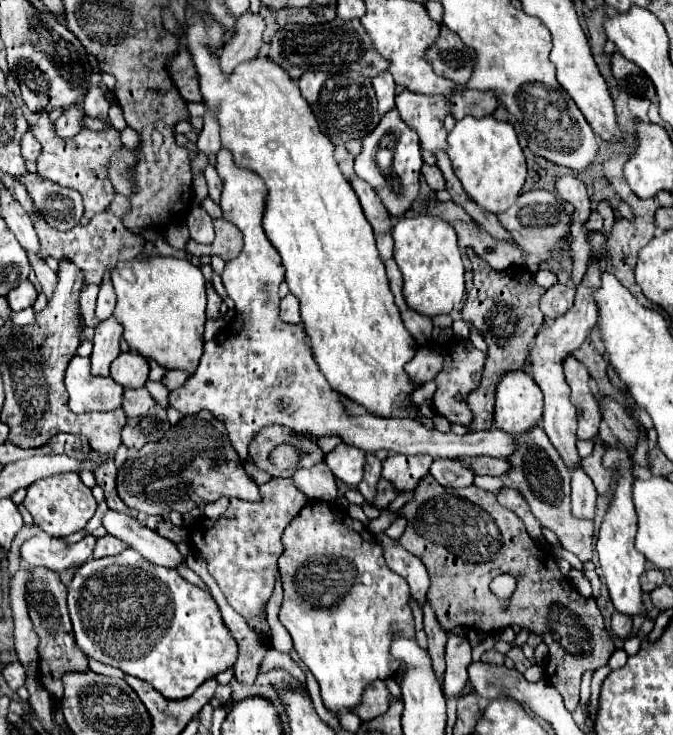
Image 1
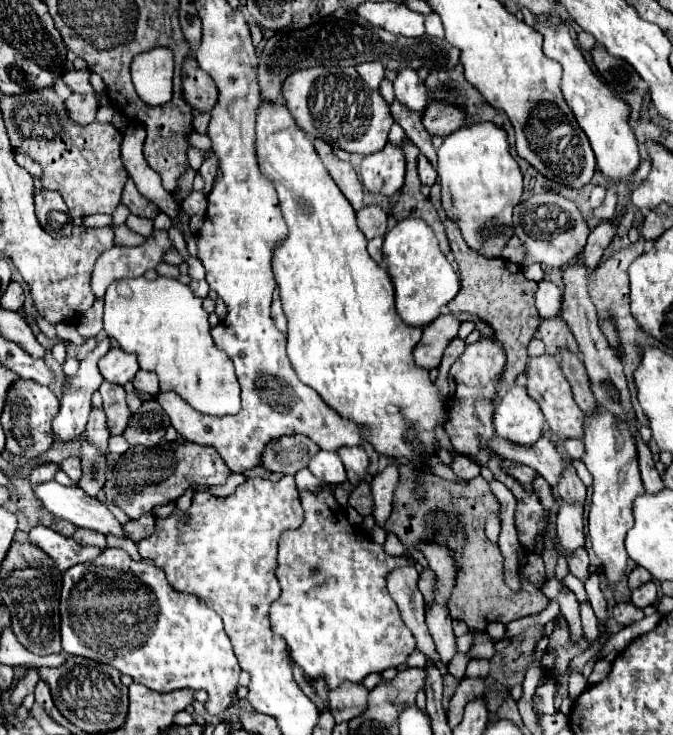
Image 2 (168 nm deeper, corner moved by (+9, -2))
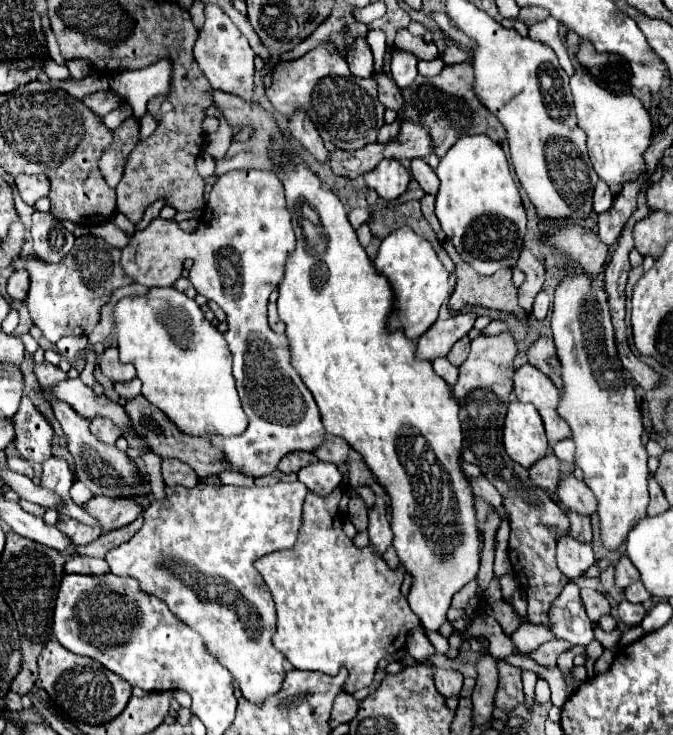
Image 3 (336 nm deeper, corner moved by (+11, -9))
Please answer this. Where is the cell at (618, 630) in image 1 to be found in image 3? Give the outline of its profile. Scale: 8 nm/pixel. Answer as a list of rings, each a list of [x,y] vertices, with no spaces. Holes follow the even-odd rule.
[[[624,600],[624,602],[620,602],[620,606],[618,606],[618,614],[620,614],[620,620],[622,620],[624,624],[636,626],[636,624],[640,624],[642,618],[646,616],[646,610],[644,610],[642,604],[632,604],[632,602]]]

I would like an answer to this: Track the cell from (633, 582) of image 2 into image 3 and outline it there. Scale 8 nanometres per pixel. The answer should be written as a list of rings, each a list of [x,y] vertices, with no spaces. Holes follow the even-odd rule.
[[[622,556],[622,558],[618,560],[618,564],[616,564],[616,572],[614,572],[614,578],[616,578],[616,584],[618,584],[620,588],[626,588],[628,584],[640,580],[638,570],[636,570],[634,564],[628,560],[628,556]]]

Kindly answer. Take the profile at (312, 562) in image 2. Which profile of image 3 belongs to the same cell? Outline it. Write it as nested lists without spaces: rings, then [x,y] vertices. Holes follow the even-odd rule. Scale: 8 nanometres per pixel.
[[[336,488],[336,492],[326,498],[310,492],[304,500],[302,524],[294,548],[278,550],[258,558],[254,568],[262,574],[274,596],[278,616],[274,634],[276,650],[280,650],[298,670],[316,670],[334,676],[338,674],[340,666],[346,666],[350,676],[344,684],[344,690],[352,694],[354,690],[370,686],[378,662],[384,656],[396,654],[404,648],[410,628],[420,626],[420,618],[410,610],[408,600],[400,590],[406,572],[402,568],[390,570],[386,562],[374,554],[372,546],[356,548],[354,542],[342,532],[342,520],[338,514],[340,498],[340,488]]]

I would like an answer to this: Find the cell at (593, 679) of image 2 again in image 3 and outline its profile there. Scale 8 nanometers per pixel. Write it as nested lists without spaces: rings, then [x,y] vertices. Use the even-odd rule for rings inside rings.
[[[604,650],[604,654],[602,654],[602,656],[596,660],[596,664],[594,664],[594,672],[596,672],[596,674],[606,672],[606,670],[610,668],[614,656],[616,656],[616,652],[608,652],[608,650]]]

